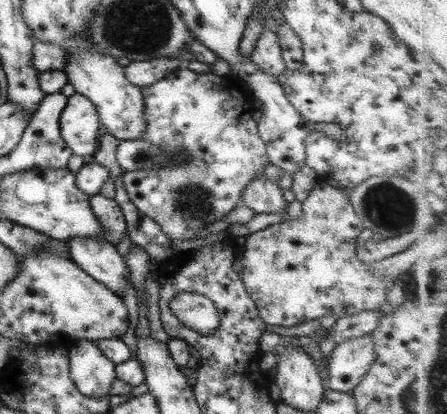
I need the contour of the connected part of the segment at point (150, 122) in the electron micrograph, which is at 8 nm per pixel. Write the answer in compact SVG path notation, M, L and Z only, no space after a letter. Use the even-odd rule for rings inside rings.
M184 67L139 89L143 102L142 138L152 144L163 145L164 149L183 149L187 161L166 169L122 172L123 189L128 200L142 215L150 217L160 227L160 232L171 241L184 242L234 210L241 202L243 189L259 176L259 171L268 163L265 144L258 136L257 119L252 119L256 104L248 94L242 93L238 81L211 73L196 74Z

